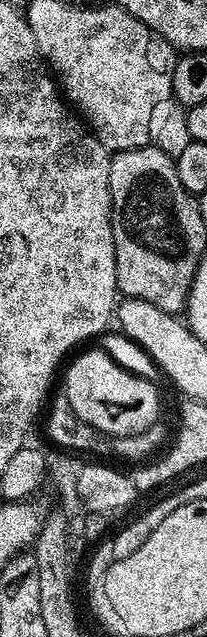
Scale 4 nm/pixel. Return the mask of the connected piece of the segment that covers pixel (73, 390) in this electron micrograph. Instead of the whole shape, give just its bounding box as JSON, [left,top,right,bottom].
[63,350,162,438]

